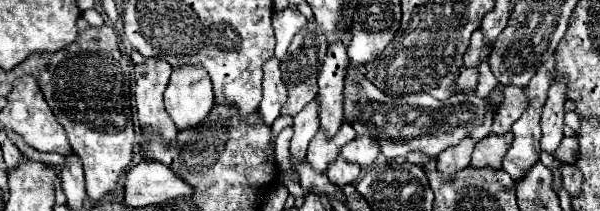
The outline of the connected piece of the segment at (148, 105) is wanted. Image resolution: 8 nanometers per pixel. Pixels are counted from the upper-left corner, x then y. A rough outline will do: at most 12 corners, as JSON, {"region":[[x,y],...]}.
{"region":[[161,59],[135,65],[141,127],[175,141],[177,127],[163,107],[171,65]]}

